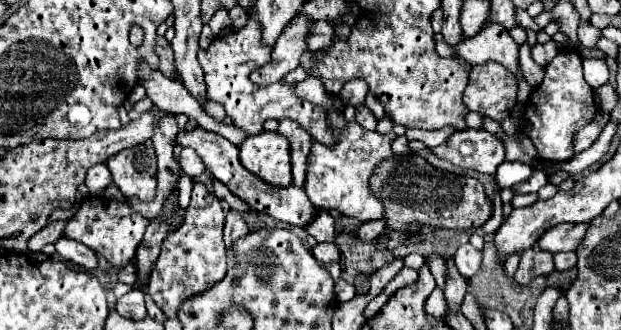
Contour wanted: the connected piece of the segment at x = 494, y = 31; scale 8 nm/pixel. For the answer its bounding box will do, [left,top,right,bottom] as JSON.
[454,18,532,102]

